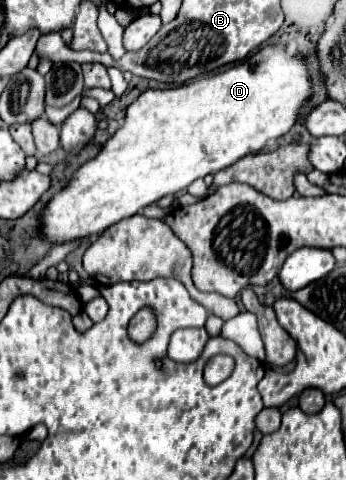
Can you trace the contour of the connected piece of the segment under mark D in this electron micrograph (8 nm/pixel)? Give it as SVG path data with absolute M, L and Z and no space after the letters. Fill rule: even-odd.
M280 42L260 48L240 64L232 64L214 76L196 78L172 88L142 92L128 106L124 126L104 144L102 152L80 166L70 184L48 202L42 214L42 234L50 242L68 242L102 234L108 226L134 216L140 208L146 208L168 194L186 190L194 180L204 178L206 174L216 174L248 154L258 154L270 140L288 134L310 98L310 62L302 54L290 54L286 44Z

